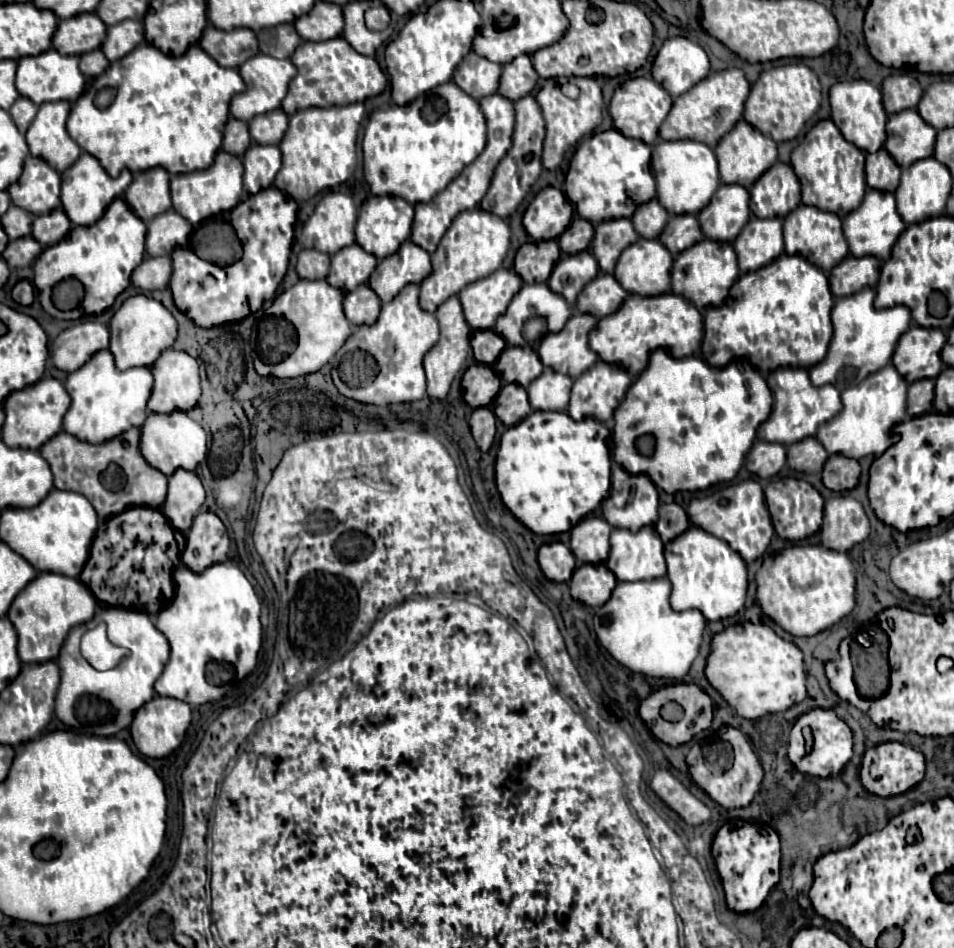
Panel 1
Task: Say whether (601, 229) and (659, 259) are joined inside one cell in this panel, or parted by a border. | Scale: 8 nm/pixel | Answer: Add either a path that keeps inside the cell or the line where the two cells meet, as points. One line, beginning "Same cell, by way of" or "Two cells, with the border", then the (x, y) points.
Two cells, with the border (613, 274), (616, 263), (618, 262), (619, 256), (623, 253), (623, 250), (626, 250), (629, 246), (631, 246), (631, 244), (634, 244), (640, 237)

